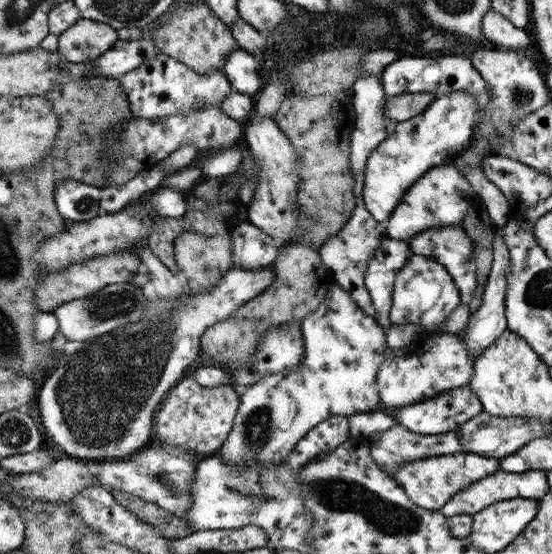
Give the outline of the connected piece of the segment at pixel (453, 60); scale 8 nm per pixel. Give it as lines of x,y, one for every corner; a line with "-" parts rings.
440,53
430,57
418,56
417,54
412,57
405,56
391,63
389,67
385,67
379,78
386,97
431,93
436,98
441,98
453,93
453,91
465,91
477,101
477,107
480,108
477,113
477,119
484,108
489,105
489,101
491,101
491,92
489,92
487,81
482,78
479,71
473,68
473,63
470,61
469,56
453,55
453,53

